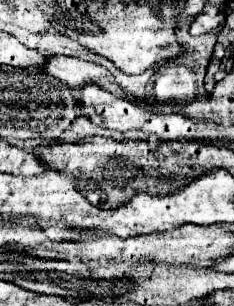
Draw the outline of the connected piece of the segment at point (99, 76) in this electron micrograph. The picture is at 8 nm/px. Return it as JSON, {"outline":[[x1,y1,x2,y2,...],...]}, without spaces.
{"outline":[[52,56,48,58,44,70,66,82,72,90,80,90,80,86,86,86,88,82,96,82,96,86,102,86,108,92,122,94,124,90,116,84,114,76,110,70,106,70,100,64,94,62,84,62,80,58,68,58,68,56]]}

